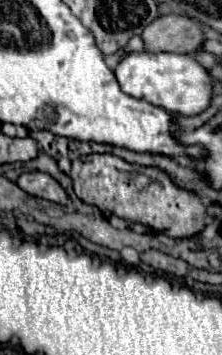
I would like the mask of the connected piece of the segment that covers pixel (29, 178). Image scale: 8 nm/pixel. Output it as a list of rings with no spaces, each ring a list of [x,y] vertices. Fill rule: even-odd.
[[[39,171],[23,173],[17,179],[17,185],[33,197],[41,197],[41,199],[61,203],[61,205],[65,205],[69,201],[65,189],[53,177],[49,177],[47,173],[39,173]]]

